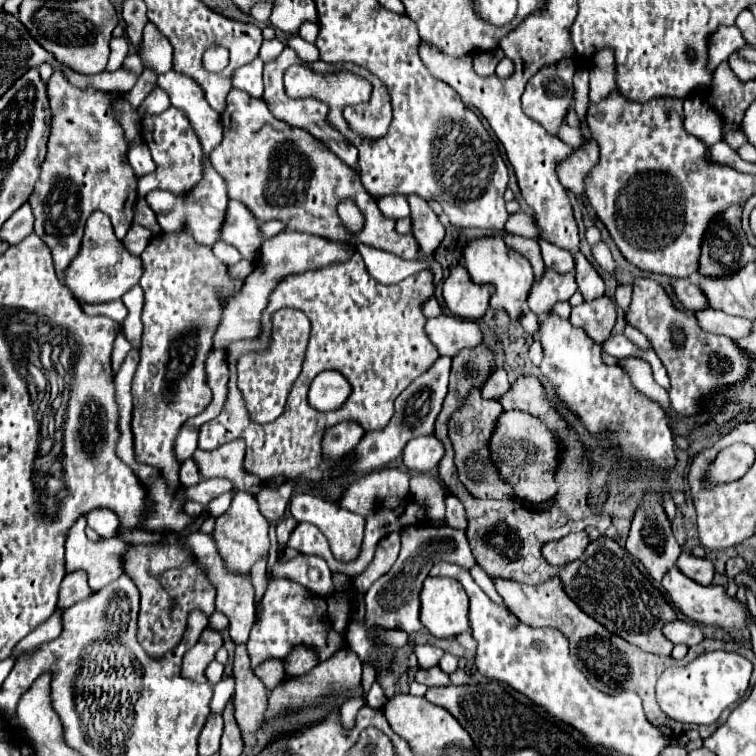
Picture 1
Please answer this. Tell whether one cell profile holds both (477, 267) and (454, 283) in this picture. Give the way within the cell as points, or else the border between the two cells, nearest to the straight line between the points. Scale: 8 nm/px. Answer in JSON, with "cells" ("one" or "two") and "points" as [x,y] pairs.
{"cells":"two","points":[[462,263],[468,270],[470,279],[474,283],[494,285],[496,287],[496,292],[492,295],[489,302],[489,309]]}

